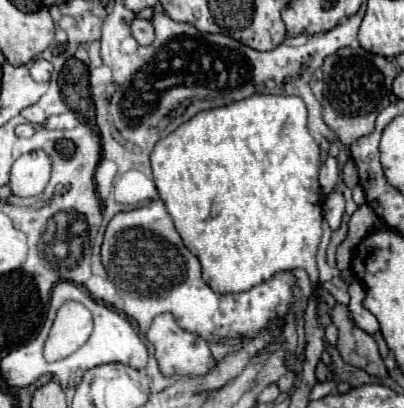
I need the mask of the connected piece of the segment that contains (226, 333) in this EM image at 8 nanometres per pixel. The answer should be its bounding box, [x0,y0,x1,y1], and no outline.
[100,200,296,342]

